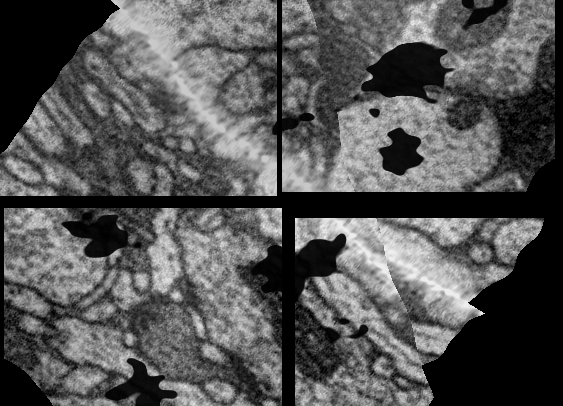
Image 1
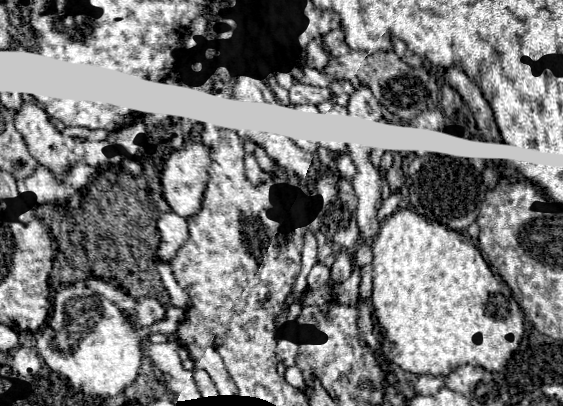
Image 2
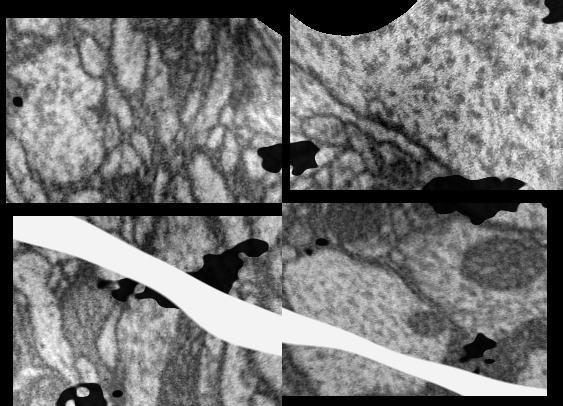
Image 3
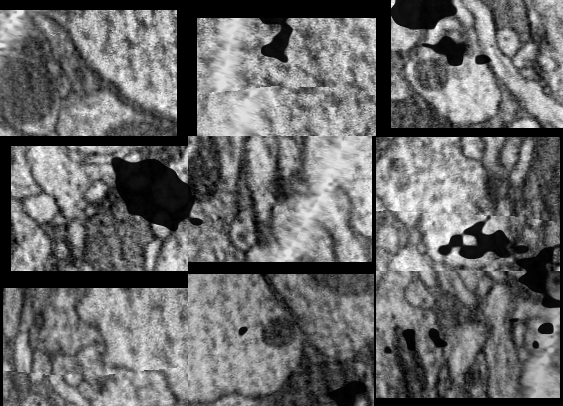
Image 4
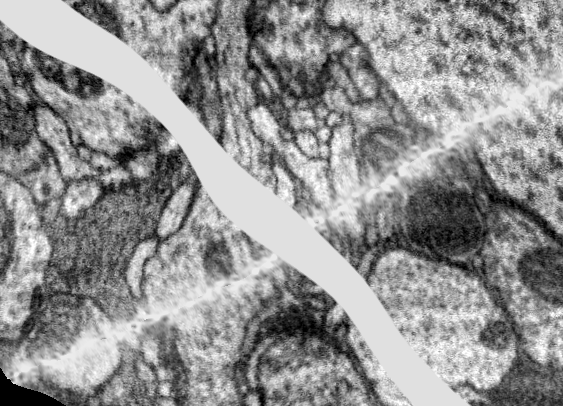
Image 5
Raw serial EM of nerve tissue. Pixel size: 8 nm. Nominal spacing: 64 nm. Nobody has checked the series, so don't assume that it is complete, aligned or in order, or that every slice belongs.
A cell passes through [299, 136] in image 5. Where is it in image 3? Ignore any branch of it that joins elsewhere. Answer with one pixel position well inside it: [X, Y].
[255, 164]

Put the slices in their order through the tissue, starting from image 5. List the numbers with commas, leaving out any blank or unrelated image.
5, 2, 4, 1, 3

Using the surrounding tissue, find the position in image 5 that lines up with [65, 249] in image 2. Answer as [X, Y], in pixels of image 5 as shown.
[60, 260]

